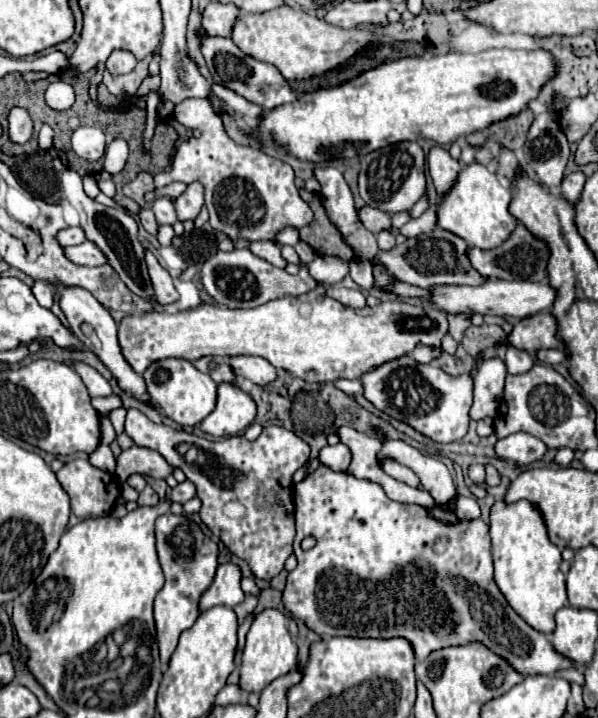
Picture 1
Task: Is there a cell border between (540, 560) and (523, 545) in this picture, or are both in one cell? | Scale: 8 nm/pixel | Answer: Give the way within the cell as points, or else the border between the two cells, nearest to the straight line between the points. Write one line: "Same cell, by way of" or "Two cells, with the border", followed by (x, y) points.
Same cell, by way of (534, 549)

